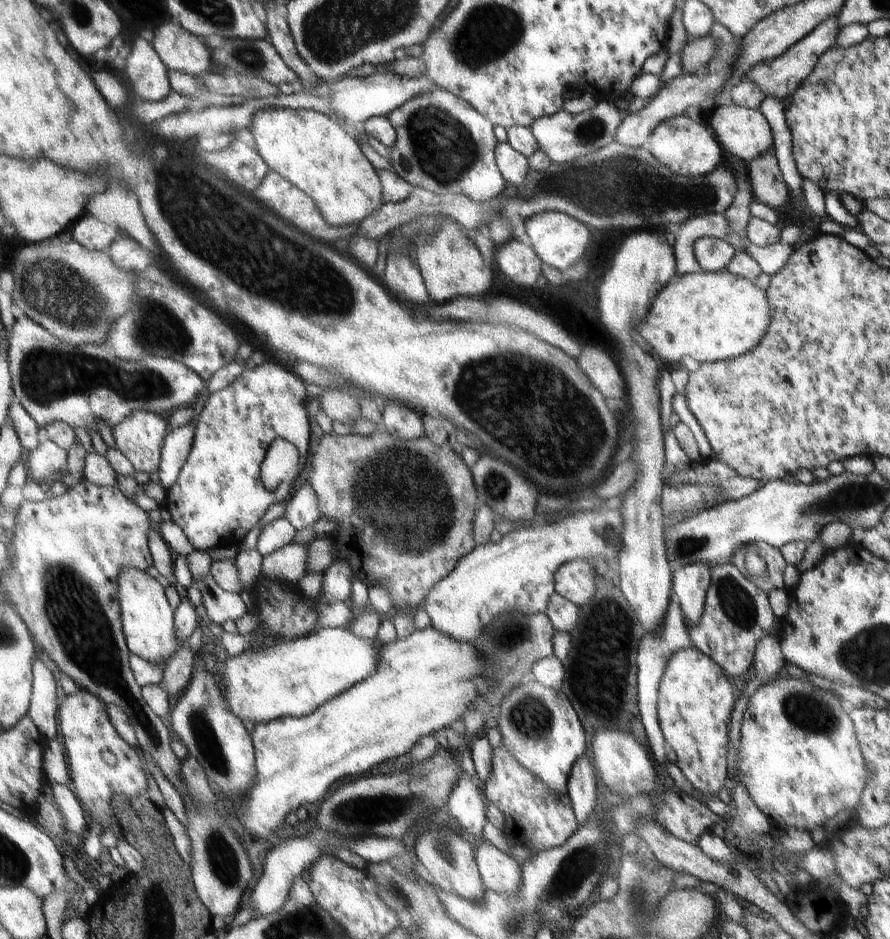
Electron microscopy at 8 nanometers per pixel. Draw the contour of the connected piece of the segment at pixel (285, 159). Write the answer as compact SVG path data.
M264 108L252 114L250 132L271 171L306 192L331 226L361 224L382 206L382 186L372 164L344 126L304 108Z

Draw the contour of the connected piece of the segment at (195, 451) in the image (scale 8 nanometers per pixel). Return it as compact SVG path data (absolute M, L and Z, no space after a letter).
M267 361L252 370L245 369L223 390L208 394L204 410L194 426L192 450L180 470L178 480L168 488L163 505L172 515L170 526L181 529L195 550L205 551L226 546L238 548L246 534L259 524L272 504L287 500L292 486L280 484L276 490L264 488L260 480L260 466L265 460L268 448L278 438L294 444L300 452L300 458L307 460L311 434L307 408L309 401L306 386L301 378L294 372Z

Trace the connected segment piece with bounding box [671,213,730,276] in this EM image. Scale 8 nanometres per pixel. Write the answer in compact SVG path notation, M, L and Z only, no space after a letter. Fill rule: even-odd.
M709 213L690 216L686 222L674 227L672 244L676 256L676 275L686 276L702 272L700 264L694 258L694 244L702 238L716 238L728 243L730 226L724 213Z

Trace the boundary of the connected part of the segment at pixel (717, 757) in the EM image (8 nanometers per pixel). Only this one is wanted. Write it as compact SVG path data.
M693 646L672 654L658 692L658 728L678 757L678 771L696 791L714 798L726 787L730 774L729 728L738 699L734 694L723 670Z

